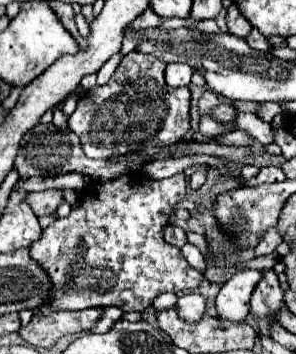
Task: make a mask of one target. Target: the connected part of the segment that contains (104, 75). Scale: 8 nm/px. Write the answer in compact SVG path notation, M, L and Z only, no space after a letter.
M117 53L117 55L113 55L101 69L99 69L99 73L97 73L97 83L95 85L105 85L109 79L111 79L111 75L113 75L113 71L115 71L115 67L119 65L119 61L121 61L121 53Z

